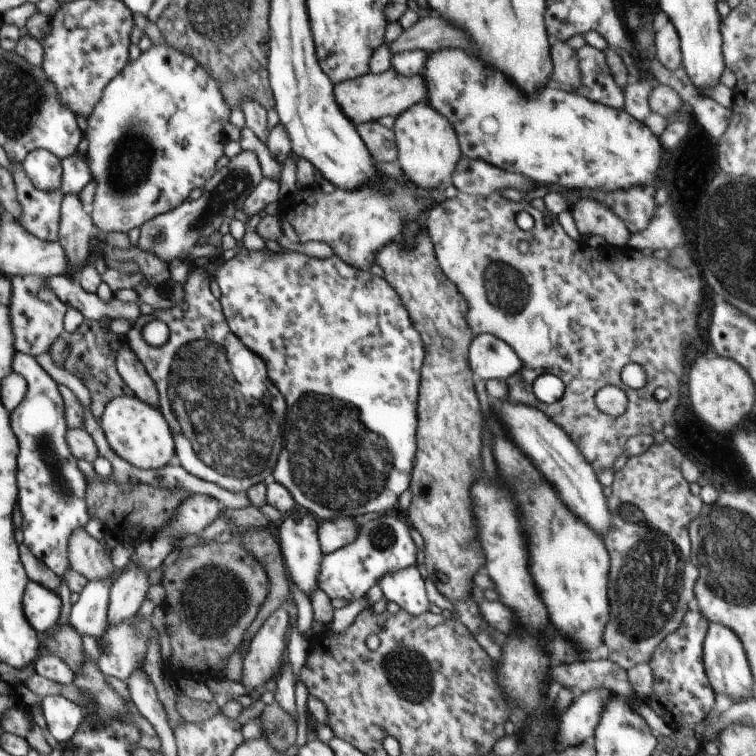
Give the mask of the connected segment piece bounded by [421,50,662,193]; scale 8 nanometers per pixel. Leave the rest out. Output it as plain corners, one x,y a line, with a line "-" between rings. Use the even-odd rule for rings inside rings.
462,50
430,53
421,74
429,88
428,104
452,122
464,157
486,160
508,172
524,174
534,182
558,184
566,191
587,189
612,193
656,182
662,150
659,141
650,128
627,114
624,109
609,108
586,99
578,92
554,88
544,88
526,100
526,96
520,96
520,92
500,72
486,68
478,60
468,60

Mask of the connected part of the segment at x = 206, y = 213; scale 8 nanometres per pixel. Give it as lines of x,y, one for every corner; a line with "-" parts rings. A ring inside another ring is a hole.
240,152
230,159
230,163
225,168
218,170
209,179
209,183
204,184
203,195
198,200
187,200
172,211
142,224
137,248
156,255
156,258
165,262
167,266
171,263
179,263
178,258
186,257
201,239
209,238
218,231
226,218
233,218
237,210
244,209
247,197
262,178
256,153

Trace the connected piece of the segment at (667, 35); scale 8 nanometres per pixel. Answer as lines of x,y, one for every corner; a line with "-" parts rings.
668,20
654,36
655,58
667,70
674,71
682,67
681,41
673,23

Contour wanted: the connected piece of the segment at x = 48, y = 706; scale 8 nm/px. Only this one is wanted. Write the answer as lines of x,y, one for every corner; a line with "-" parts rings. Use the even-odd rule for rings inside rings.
47,696
41,706
47,730
61,744
68,743
83,722
80,706
62,696

